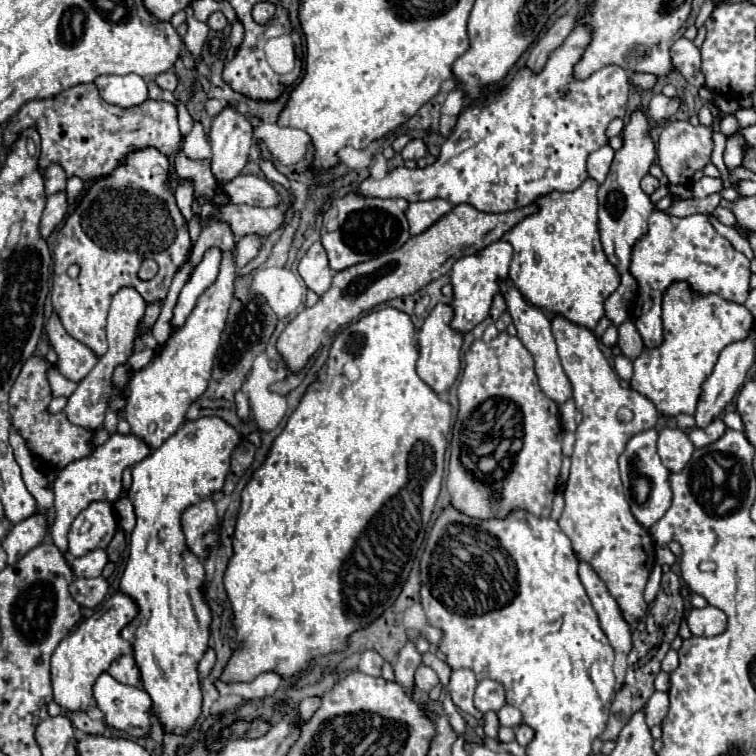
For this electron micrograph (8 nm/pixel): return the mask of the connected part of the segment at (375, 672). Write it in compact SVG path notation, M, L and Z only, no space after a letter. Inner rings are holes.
M368 649L368 651L364 651L364 653L360 655L358 669L360 669L362 673L366 673L366 675L378 677L378 675L380 675L380 669L382 669L382 657L380 657L376 651Z

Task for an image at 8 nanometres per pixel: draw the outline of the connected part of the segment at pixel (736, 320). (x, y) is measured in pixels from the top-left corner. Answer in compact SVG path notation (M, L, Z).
M674 281L662 297L662 321L664 343L640 353L634 361L630 387L650 399L664 417L676 417L680 413L694 415L700 387L710 377L720 351L730 343L744 341L754 317L744 305L726 301L714 293L700 295L686 281Z

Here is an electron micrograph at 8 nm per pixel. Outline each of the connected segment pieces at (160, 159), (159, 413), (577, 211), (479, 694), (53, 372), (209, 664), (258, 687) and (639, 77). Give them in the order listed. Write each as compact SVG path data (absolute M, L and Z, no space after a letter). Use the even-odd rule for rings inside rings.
M142 149L130 153L114 173L90 187L56 235L52 307L64 329L88 345L98 357L106 353L106 313L112 295L122 285L134 285L146 303L164 299L172 275L184 263L190 249L186 221L168 189L168 173L170 161L160 151ZM142 259L154 259L158 263L158 273L150 281L138 277ZM72 263L80 267L76 279L66 275Z
M210 223L208 227L204 227L192 251L192 267L200 263L208 247L220 247L224 253L216 283L202 293L200 301L196 303L196 309L190 313L184 327L174 329L166 343L166 349L148 367L138 371L130 381L130 395L126 401L124 419L130 423L132 435L140 437L150 449L158 449L170 435L174 435L180 429L180 425L186 419L188 407L206 391L210 381L214 355L220 343L222 329L226 325L236 279L236 267L232 263L234 235L228 229L228 225Z
M586 179L576 191L542 195L536 199L540 211L502 237L514 247L510 279L522 297L546 313L560 313L588 329L598 325L604 315L604 301L620 285L620 275L602 251L596 193L598 183Z
M484 679L484 681L478 683L476 693L474 693L474 707L476 707L480 713L498 711L504 703L506 703L504 687L502 687L498 681Z
M51 366L48 371L48 381L53 397L69 397L78 386L78 383L70 381L60 375L55 366Z
M208 649L208 651L206 651L206 655L202 657L200 665L198 665L200 677L208 677L208 675L210 675L210 671L212 671L212 667L214 667L214 663L216 663L216 653L214 653L214 649Z
M266 671L266 673L260 673L250 683L224 683L224 681L216 681L216 687L218 687L218 691L222 695L234 693L234 695L240 695L244 701L254 701L254 699L262 699L262 697L272 697L280 683L282 683L282 677L278 673Z
M632 73L630 75L630 85L640 91L652 91L656 81L658 81L658 77L652 73Z

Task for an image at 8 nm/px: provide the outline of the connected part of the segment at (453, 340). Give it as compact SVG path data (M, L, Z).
M438 303L430 315L426 317L422 329L418 331L418 375L424 383L428 383L436 393L444 393L456 381L460 371L460 349L462 349L462 333L450 327L454 309L448 303Z

